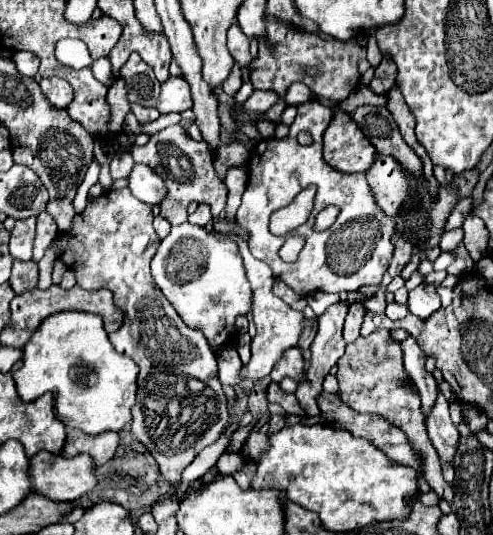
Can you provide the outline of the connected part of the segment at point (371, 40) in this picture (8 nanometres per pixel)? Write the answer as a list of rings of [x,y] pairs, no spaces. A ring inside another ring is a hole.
[[[368,35],[368,41],[366,45],[366,59],[372,68],[377,68],[382,60],[381,52],[378,48],[377,41],[374,35]]]

